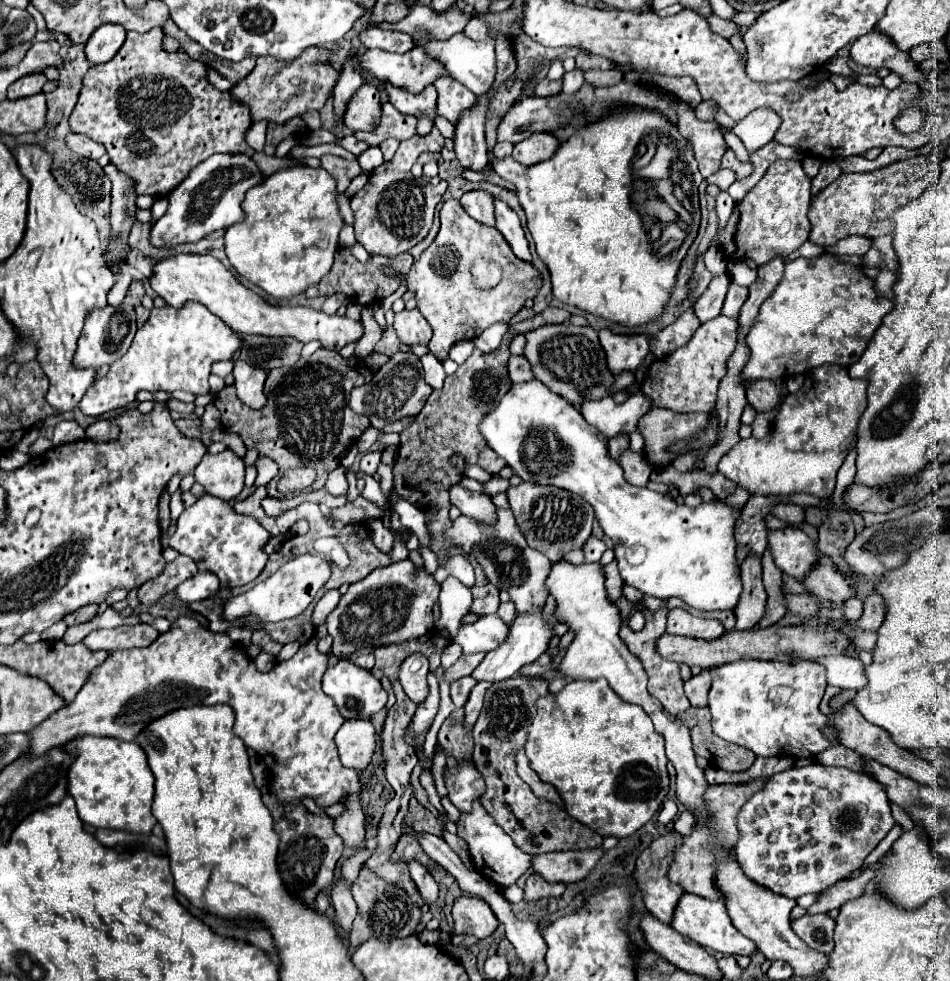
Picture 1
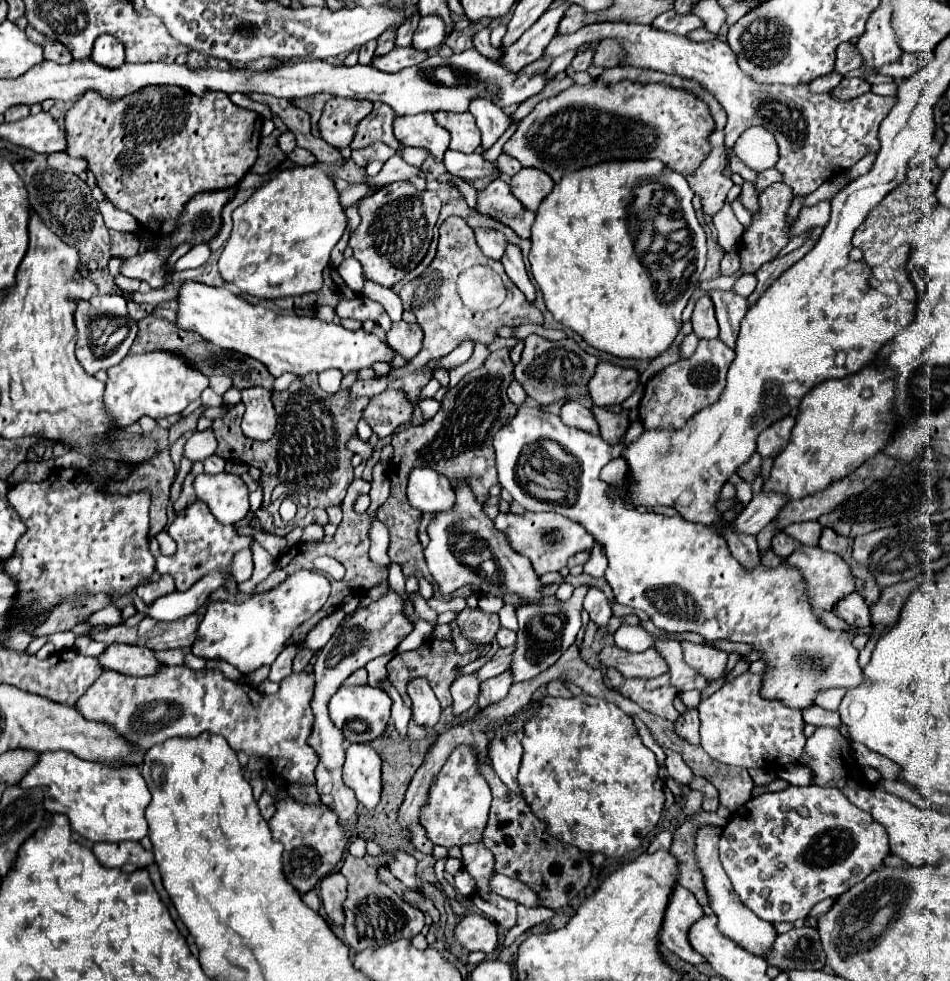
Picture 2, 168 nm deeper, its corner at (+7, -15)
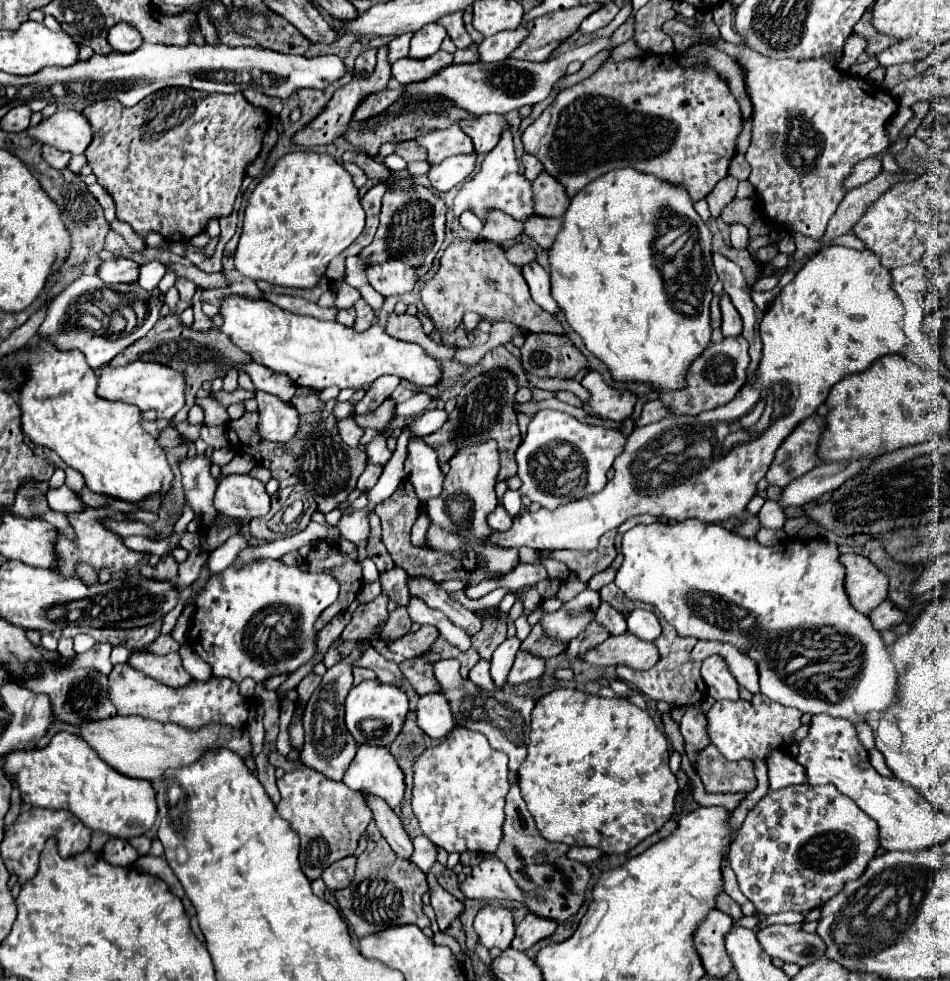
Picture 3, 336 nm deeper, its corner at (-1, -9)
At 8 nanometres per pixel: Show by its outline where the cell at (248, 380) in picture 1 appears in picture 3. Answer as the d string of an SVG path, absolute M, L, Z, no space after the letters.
M255 391L255 401L259 405L259 435L267 441L289 441L299 425L297 411L277 395L265 391Z

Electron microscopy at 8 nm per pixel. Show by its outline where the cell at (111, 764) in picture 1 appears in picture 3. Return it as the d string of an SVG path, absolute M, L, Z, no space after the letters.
M59 731L43 749L21 749L5 757L5 773L17 779L23 803L45 809L67 809L91 831L131 839L151 831L157 817L153 783L117 773L105 765L77 735Z

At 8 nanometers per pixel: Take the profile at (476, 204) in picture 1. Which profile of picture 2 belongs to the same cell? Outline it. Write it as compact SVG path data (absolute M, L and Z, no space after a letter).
M475 229L475 237L477 237L477 243L481 247L481 251L489 257L489 259L495 259L495 261L501 261L501 255L505 253L505 247L507 247L507 239L499 233L499 231L493 231L493 229Z

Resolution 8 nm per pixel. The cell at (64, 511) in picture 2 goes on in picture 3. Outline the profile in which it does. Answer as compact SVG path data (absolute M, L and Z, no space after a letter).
M85 505L81 511L67 513L67 519L69 519L73 531L75 531L75 539L69 539L63 533L57 533L57 541L55 541L55 565L53 565L53 571L57 575L61 575L61 577L73 577L77 573L77 567L81 563L91 565L97 573L101 569L107 569L109 573L115 573L115 571L131 569L137 563L145 561L145 555L147 553L127 549L125 543L123 543L123 537L117 535L117 533L113 533L113 531L109 531L105 527L105 521L107 519L113 519L113 521L129 521L127 513L115 511L109 505L107 507L89 507L89 505Z

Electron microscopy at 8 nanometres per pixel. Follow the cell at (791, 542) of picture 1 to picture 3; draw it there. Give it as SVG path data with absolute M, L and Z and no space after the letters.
M845 553L839 557L845 567L845 593L853 609L869 613L873 605L879 605L887 597L887 577L873 567L873 563L857 553Z

